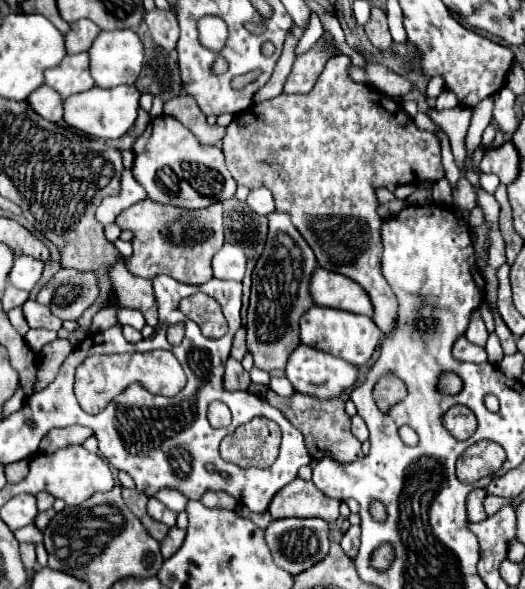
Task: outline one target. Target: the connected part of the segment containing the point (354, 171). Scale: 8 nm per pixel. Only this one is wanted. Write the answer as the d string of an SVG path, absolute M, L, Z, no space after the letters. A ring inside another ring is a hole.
M337 53L335 57L331 57L331 61L327 61L323 73L319 75L319 81L315 83L315 87L305 93L305 95L287 95L287 93L281 93L273 99L267 99L267 101L261 101L259 105L255 107L249 107L247 111L243 111L241 115L237 115L233 119L233 123L227 127L227 135L223 139L223 153L225 153L225 163L227 163L227 169L231 171L233 179L245 187L267 187L273 197L275 197L275 205L277 205L277 211L285 211L285 213L291 213L291 219L293 219L293 225L299 229L299 233L305 237L305 241L309 243L309 247L315 251L315 257L319 261L319 265L323 269L331 269L335 273L341 273L349 279L353 279L355 283L359 283L365 293L371 297L371 303L373 303L373 321L375 325L383 331L383 333L391 333L391 325L395 323L395 315L397 315L397 301L395 301L395 295L391 291L391 287L387 285L387 281L383 279L381 275L381 219L379 215L375 213L375 207L377 207L377 197L373 193L373 187L385 187L387 183L393 183L393 185L401 185L401 183L411 183L411 185L417 185L421 181L437 181L443 177L443 165L441 165L441 145L439 145L439 139L429 133L429 131L419 131L413 123L413 119L403 111L403 107L395 101L391 101L391 97L387 97L385 93L377 91L377 89L371 89L363 83L355 83L351 81L351 77L347 75L347 67L351 65L351 59L343 53Z

